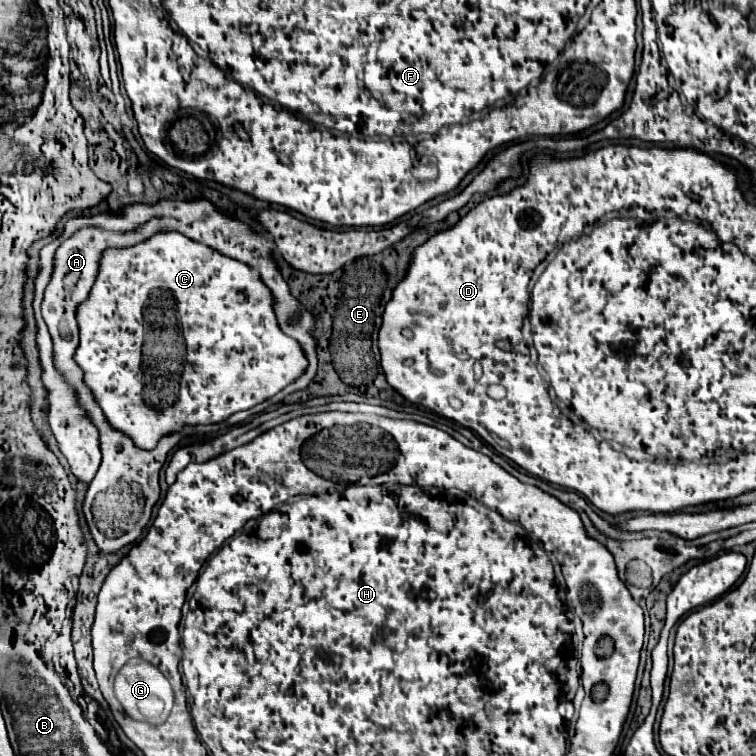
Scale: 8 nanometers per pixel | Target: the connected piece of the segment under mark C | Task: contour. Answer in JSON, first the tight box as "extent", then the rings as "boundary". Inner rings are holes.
{"extent":[76,234,306,450],"boundary":[[[156,234],[150,240],[146,240],[144,244],[138,244],[134,248],[124,248],[124,250],[106,250],[106,254],[102,254],[102,268],[100,274],[96,278],[94,290],[90,292],[90,298],[78,308],[78,326],[80,326],[80,346],[76,350],[76,362],[80,368],[84,368],[84,382],[90,386],[96,402],[100,404],[100,408],[104,410],[108,422],[116,428],[122,430],[124,434],[128,434],[134,444],[138,448],[144,450],[152,450],[158,444],[158,438],[162,438],[162,434],[174,432],[178,428],[182,428],[184,424],[216,424],[226,420],[228,416],[232,416],[234,412],[240,410],[248,410],[260,402],[264,402],[266,398],[274,396],[276,392],[280,392],[286,384],[294,382],[294,378],[298,378],[302,374],[302,370],[306,370],[306,358],[298,346],[298,342],[294,342],[294,338],[286,336],[278,324],[276,324],[276,316],[272,310],[272,294],[268,294],[266,286],[262,284],[262,280],[258,278],[258,274],[254,274],[254,270],[250,270],[248,266],[242,266],[242,262],[234,262],[230,258],[222,258],[220,254],[214,254],[214,250],[210,250],[208,246],[202,246],[198,242],[190,242],[188,238],[182,238],[182,234]],[[204,292],[212,292],[212,304],[208,304],[208,308],[204,308],[206,304],[202,302]],[[200,356],[206,356],[206,362],[200,362]],[[204,364],[208,366],[208,370],[198,376],[198,366]]]}

